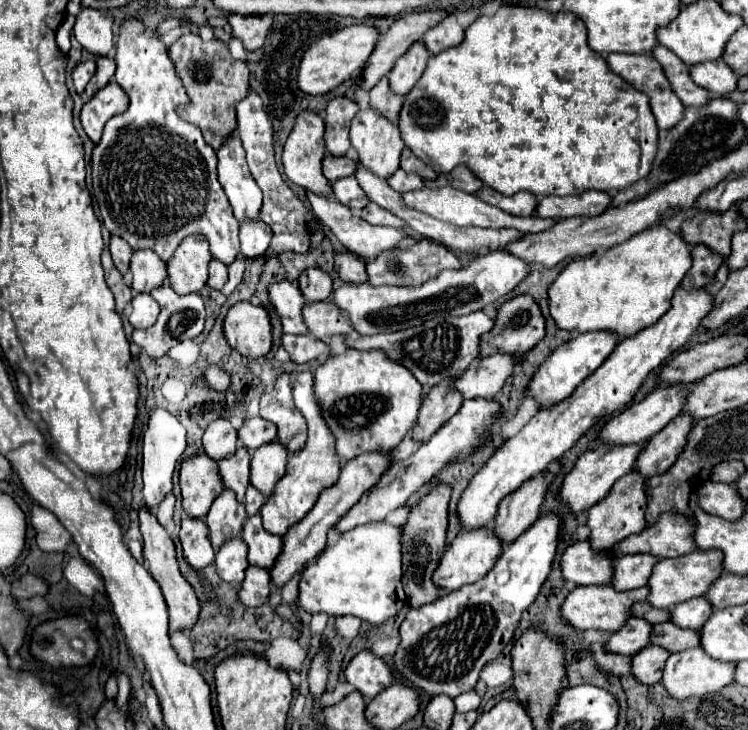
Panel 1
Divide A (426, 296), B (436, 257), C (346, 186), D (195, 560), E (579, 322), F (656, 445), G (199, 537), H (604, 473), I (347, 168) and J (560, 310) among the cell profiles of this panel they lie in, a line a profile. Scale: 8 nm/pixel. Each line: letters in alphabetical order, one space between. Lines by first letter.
A
B
C
D G
E J
F
H
I

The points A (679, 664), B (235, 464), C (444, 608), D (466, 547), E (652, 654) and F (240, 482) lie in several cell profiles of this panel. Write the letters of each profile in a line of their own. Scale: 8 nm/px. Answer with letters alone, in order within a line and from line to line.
A
B F
C
D
E

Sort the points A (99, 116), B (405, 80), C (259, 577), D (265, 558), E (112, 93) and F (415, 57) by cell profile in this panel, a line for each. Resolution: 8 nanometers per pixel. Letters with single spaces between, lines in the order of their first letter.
A E
B F
C
D

